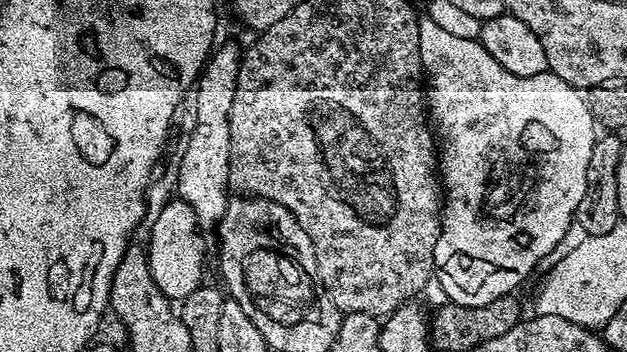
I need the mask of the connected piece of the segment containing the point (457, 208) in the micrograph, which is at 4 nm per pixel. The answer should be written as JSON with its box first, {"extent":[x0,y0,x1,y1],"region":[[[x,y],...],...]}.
{"extent":[419,17,598,307],"region":[[[421,17],[419,24],[419,52],[425,75],[428,77],[426,104],[438,136],[438,172],[442,177],[442,215],[438,246],[434,246],[434,280],[440,283],[447,299],[464,307],[482,307],[494,302],[508,293],[515,293],[516,287],[533,271],[539,269],[541,262],[562,242],[566,230],[576,218],[578,202],[586,194],[586,170],[590,166],[590,154],[598,135],[598,125],[589,108],[585,93],[572,88],[568,82],[549,71],[532,77],[520,77],[500,66],[478,40],[455,37],[440,30],[432,20]]]}

